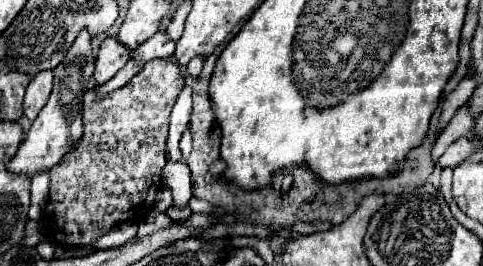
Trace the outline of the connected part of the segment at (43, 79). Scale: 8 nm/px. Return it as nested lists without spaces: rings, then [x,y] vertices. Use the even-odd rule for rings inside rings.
[[[41,71],[39,75],[33,75],[31,83],[27,85],[23,111],[29,121],[33,121],[37,117],[37,113],[41,111],[41,107],[47,103],[49,93],[51,93],[51,81],[53,81],[53,73]]]

